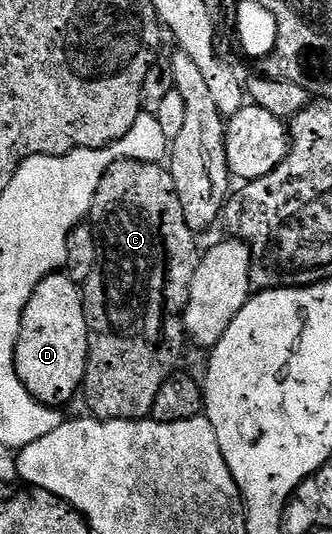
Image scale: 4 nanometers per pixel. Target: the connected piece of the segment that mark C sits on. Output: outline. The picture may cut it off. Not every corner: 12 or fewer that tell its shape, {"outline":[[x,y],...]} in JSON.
{"outline":[[116,161],[87,218],[83,397],[144,421],[199,248],[173,177]]}

